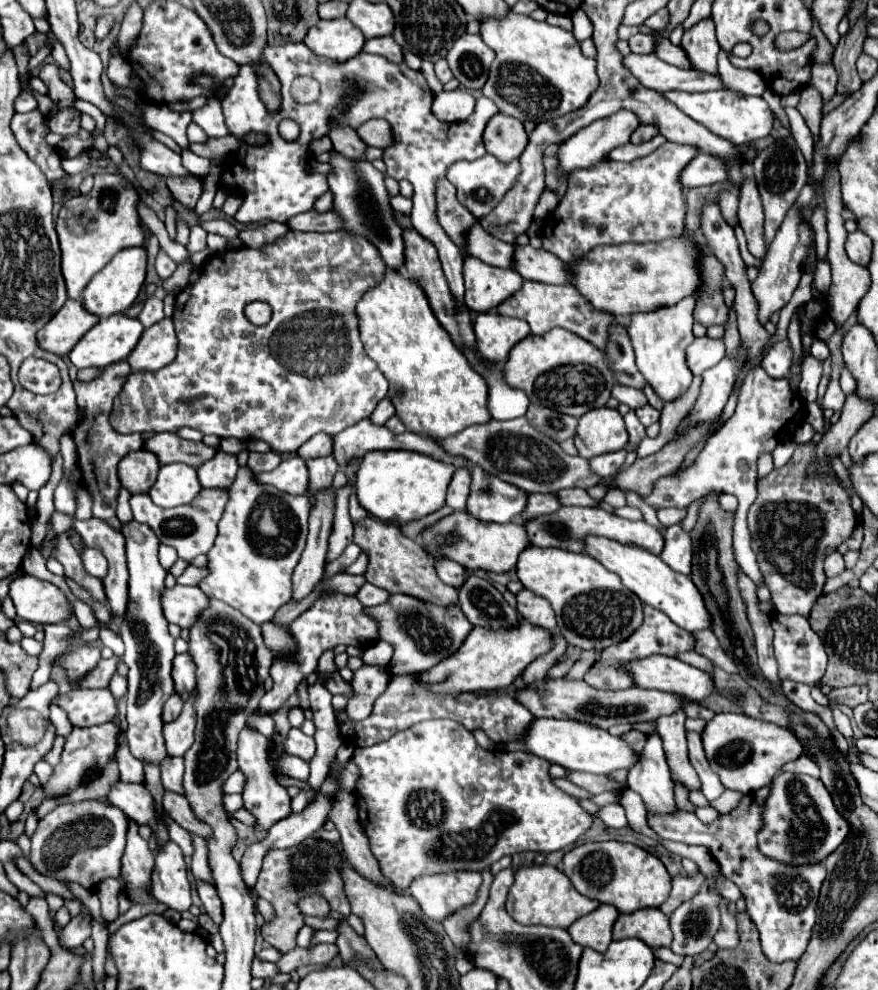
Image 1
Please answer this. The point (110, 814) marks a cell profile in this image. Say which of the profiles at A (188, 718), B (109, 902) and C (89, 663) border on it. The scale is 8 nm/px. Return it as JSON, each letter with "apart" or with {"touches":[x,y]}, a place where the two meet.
{"A":"apart","B":{"touches":[104,879]},"C":"apart"}

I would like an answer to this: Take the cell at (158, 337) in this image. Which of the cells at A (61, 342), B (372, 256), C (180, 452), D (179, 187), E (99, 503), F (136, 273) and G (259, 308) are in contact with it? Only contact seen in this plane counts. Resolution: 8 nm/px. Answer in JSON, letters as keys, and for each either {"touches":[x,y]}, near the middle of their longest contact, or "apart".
{"A":"apart","B":{"touches":[170,361]},"C":"apart","D":"apart","E":{"touches":[129,365]},"F":"apart","G":"apart"}

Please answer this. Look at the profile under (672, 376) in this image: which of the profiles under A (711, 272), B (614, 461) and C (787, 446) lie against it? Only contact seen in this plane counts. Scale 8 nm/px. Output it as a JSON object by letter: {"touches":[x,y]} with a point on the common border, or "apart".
{"A":{"touches":[693,309]},"B":"apart","C":"apart"}

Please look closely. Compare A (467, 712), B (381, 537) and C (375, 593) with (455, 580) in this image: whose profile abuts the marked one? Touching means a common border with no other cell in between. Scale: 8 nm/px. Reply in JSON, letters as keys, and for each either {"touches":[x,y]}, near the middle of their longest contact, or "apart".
{"A":"apart","B":{"touches":[439,577]},"C":"apart"}

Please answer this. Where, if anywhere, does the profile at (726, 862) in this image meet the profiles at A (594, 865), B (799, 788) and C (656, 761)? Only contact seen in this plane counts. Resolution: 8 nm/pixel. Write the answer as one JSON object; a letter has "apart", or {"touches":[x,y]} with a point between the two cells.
{"A":"apart","B":{"touches":[766,855]},"C":{"touches":[662,814]}}

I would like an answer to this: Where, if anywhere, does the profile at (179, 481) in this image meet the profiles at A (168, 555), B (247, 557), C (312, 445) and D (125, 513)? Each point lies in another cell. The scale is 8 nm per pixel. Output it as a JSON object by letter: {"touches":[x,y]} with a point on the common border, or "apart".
{"A":"apart","B":"apart","C":"apart","D":"apart"}

